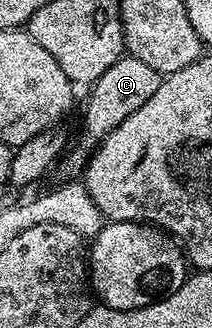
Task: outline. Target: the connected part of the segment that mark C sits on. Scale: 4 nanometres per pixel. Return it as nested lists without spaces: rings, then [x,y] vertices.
[[[123,55],[118,61],[111,63],[111,67],[107,67],[107,71],[103,71],[103,75],[99,75],[99,79],[93,82],[88,90],[89,98],[85,101],[85,137],[93,142],[79,142],[74,147],[73,154],[64,158],[66,167],[84,170],[94,152],[94,143],[99,143],[108,133],[115,131],[115,127],[119,127],[119,123],[123,123],[127,115],[135,115],[135,111],[139,111],[139,107],[143,107],[143,103],[147,103],[147,99],[151,99],[155,91],[159,91],[161,80],[163,74],[155,71],[155,67],[147,67],[147,63],[142,63],[140,59]]]

